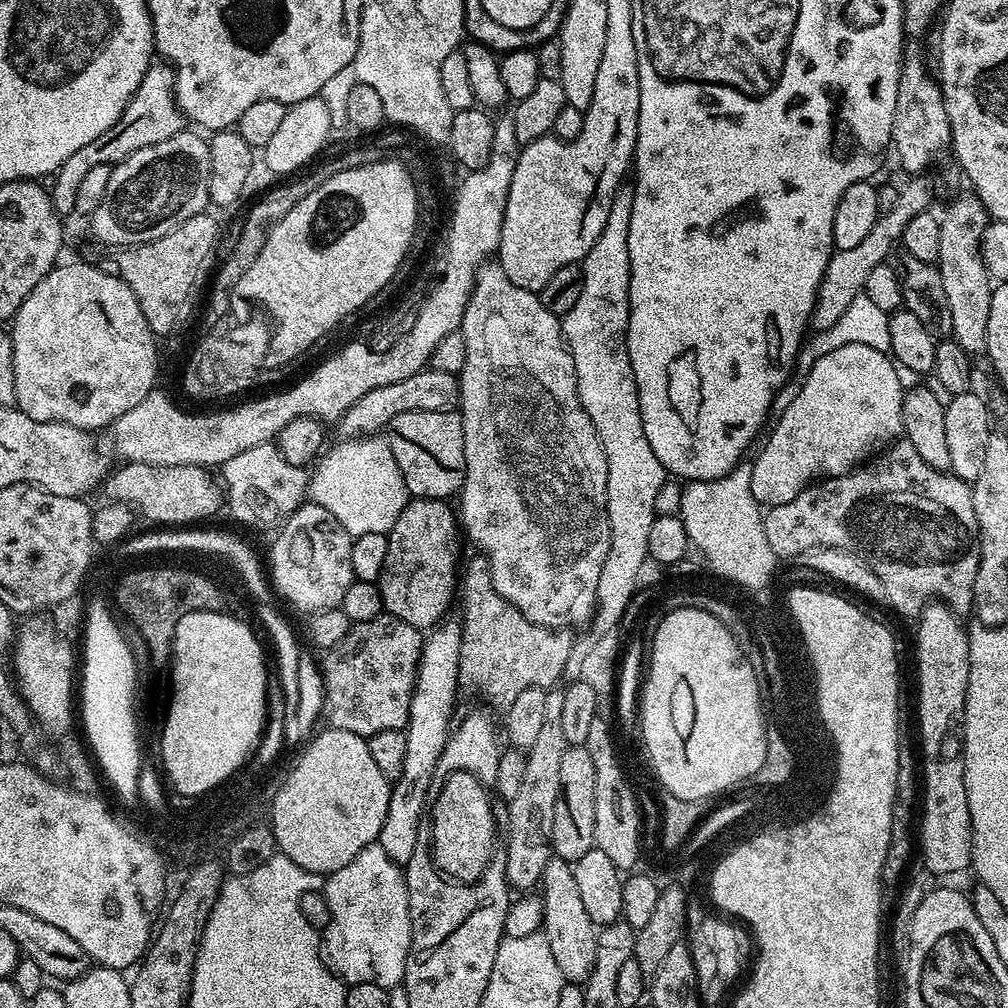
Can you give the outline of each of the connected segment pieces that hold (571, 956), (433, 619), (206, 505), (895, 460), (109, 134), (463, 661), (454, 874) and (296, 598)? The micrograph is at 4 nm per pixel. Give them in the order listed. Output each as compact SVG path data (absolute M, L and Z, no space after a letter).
M551 859L546 862L538 885L540 907L542 909L542 931L558 970L562 970L565 981L584 982L594 970L598 942L598 925L586 914L586 905L582 903L578 882L574 882L574 870L567 860Z
M409 499L402 514L398 514L398 522L387 533L386 562L378 581L384 612L421 630L437 627L447 617L444 615L452 599L458 596L458 516L448 506L443 500Z
M124 462L121 468L111 473L102 485L109 501L117 504L127 504L133 513L145 516L153 520L156 526L192 526L195 520L208 520L216 511L222 508L222 484L219 479L212 477L213 473L206 468L198 466L158 466L146 462Z
M901 438L894 444L888 445L883 452L872 457L871 460L863 463L851 472L844 473L843 476L829 476L819 482L813 482L790 502L782 502L782 506L774 506L764 512L764 529L766 530L766 542L770 542L770 550L774 550L777 558L795 558L804 551L812 548L838 548L842 551L850 552L859 557L868 565L870 570L878 576L878 581L885 587L885 598L889 605L896 612L901 612L904 616L919 617L920 611L933 602L943 602L956 613L964 618L972 612L972 599L974 598L974 578L978 574L978 562L980 561L980 535L978 534L978 522L974 518L974 498L972 490L964 481L948 472L939 472L934 466L930 466L922 460L918 450L910 446L907 438Z
M154 62L146 70L146 78L142 78L142 86L130 98L126 110L106 130L106 134L98 134L94 142L82 146L70 158L66 158L64 165L55 172L50 180L50 195L52 205L61 214L76 212L78 202L78 186L82 178L86 178L87 172L99 164L120 164L130 154L138 154L138 150L146 150L146 146L158 146L158 142L166 142L166 138L174 138L180 132L185 131L186 117L176 105L176 74L171 64L167 62Z
M476 554L476 557L469 562L468 569L465 572L463 569L462 600L463 596L464 620L462 619L460 629L459 687L461 689L469 688L470 691L485 696L494 707L500 708L499 710L507 710L514 702L514 698L522 694L522 690L531 688L548 690L559 685L556 683L559 682L560 675L563 674L564 667L572 656L572 648L574 652L574 636L571 631L538 626L530 622L530 618L526 618L526 614L518 610L518 606L506 602L506 598L502 598L502 594L498 594L498 590L494 588L488 560L482 554Z
M453 769L444 780L438 798L433 801L430 810L430 827L432 829L432 859L443 875L459 883L472 883L480 878L492 858L496 842L496 822L492 804L487 794L487 787L472 772Z
M305 502L279 525L280 533L272 544L272 549L266 554L266 568L270 573L270 584L276 588L300 612L315 614L328 608L339 608L342 598L346 598L346 590L350 590L354 579L354 566L350 566L350 550L353 536L322 506Z

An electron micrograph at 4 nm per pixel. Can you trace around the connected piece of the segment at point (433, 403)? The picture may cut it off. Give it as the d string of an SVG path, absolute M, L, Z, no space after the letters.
M431 366L424 368L418 374L410 374L410 378L402 378L402 382L390 382L390 386L378 386L378 390L370 390L370 394L362 394L350 410L338 421L340 436L355 438L365 434L380 434L387 429L388 424L398 414L407 412L457 411L460 403L460 381L457 373L438 370Z

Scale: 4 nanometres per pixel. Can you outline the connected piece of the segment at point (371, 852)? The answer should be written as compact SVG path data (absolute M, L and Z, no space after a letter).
M379 842L366 846L354 858L354 862L346 862L346 866L342 866L342 870L331 873L325 879L322 889L324 895L324 904L328 907L328 916L332 921L328 924L328 929L322 932L322 955L325 964L344 981L345 985L353 984L373 984L374 986L382 986L383 988L392 989L397 987L404 979L404 971L406 970L406 961L412 950L412 919L410 918L410 902L408 901L408 891L406 890L406 882L401 865L393 862L390 854L386 854L386 850L382 850Z

